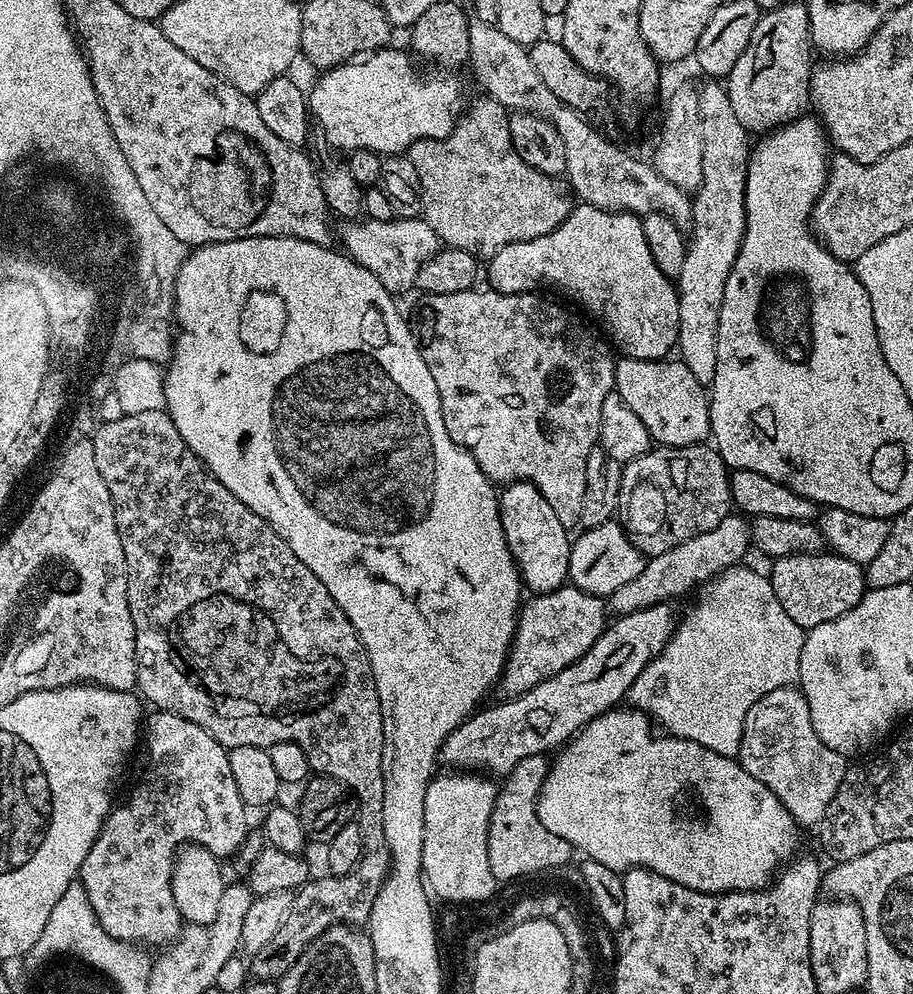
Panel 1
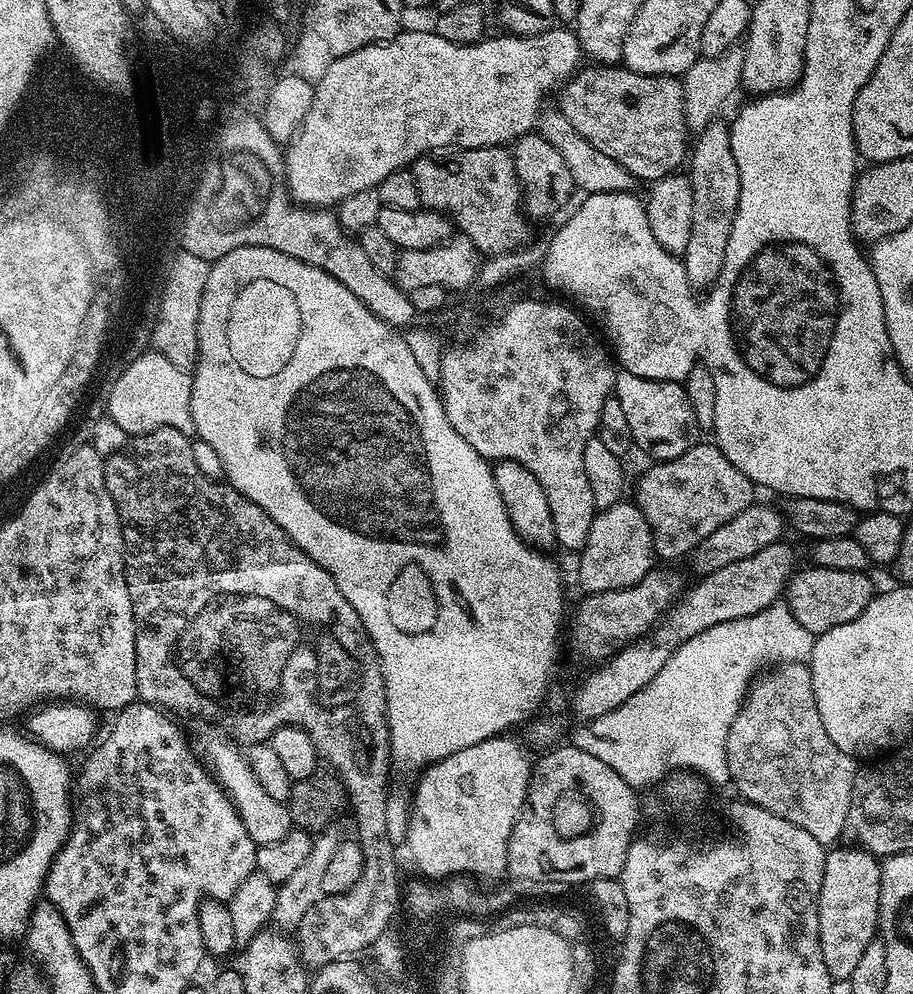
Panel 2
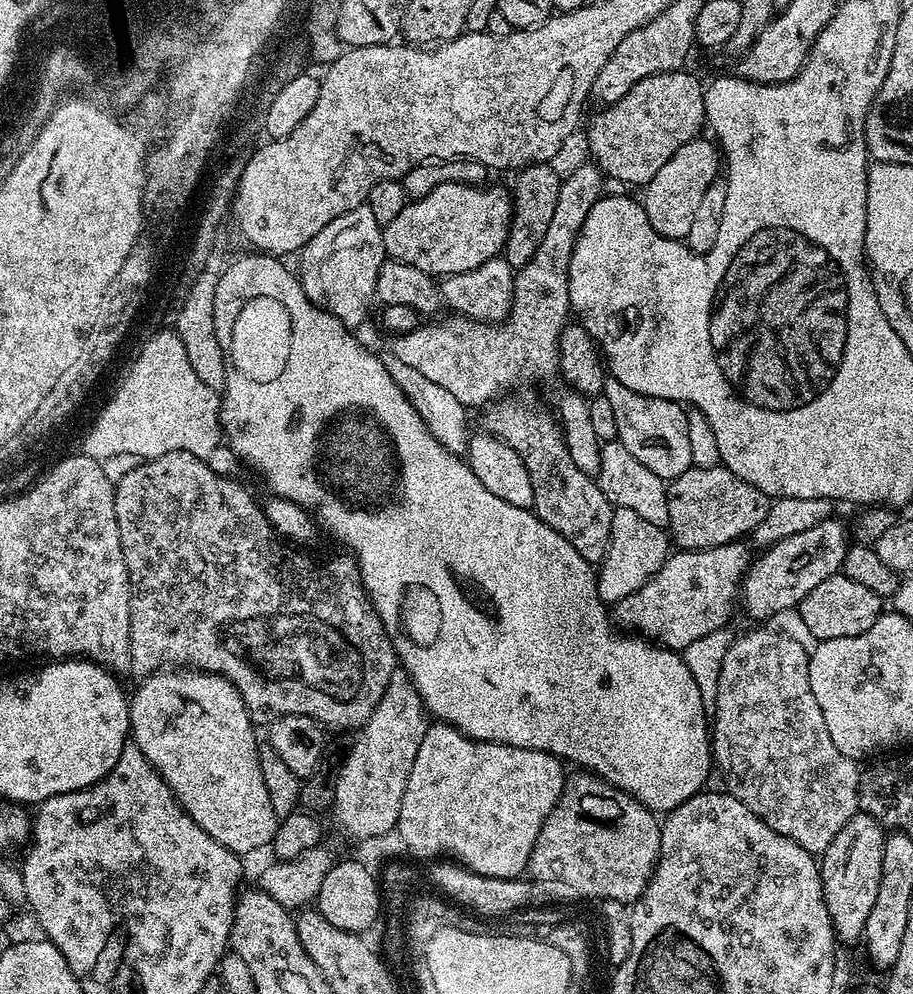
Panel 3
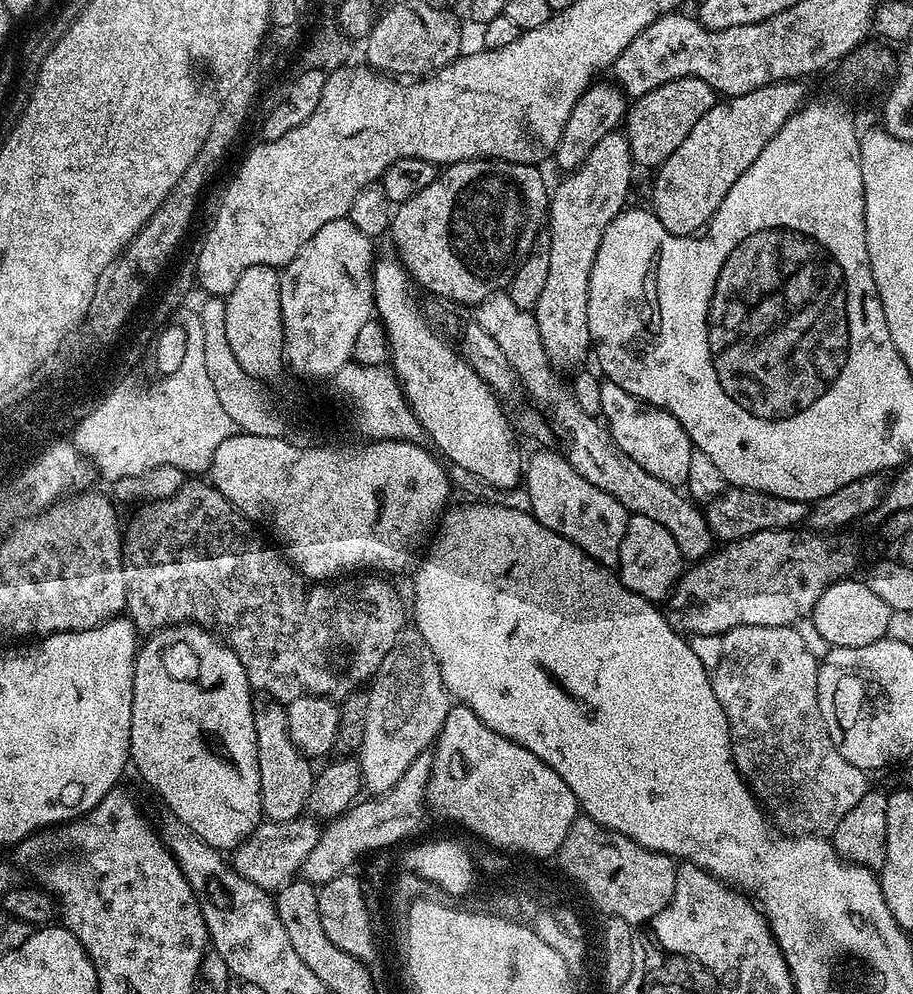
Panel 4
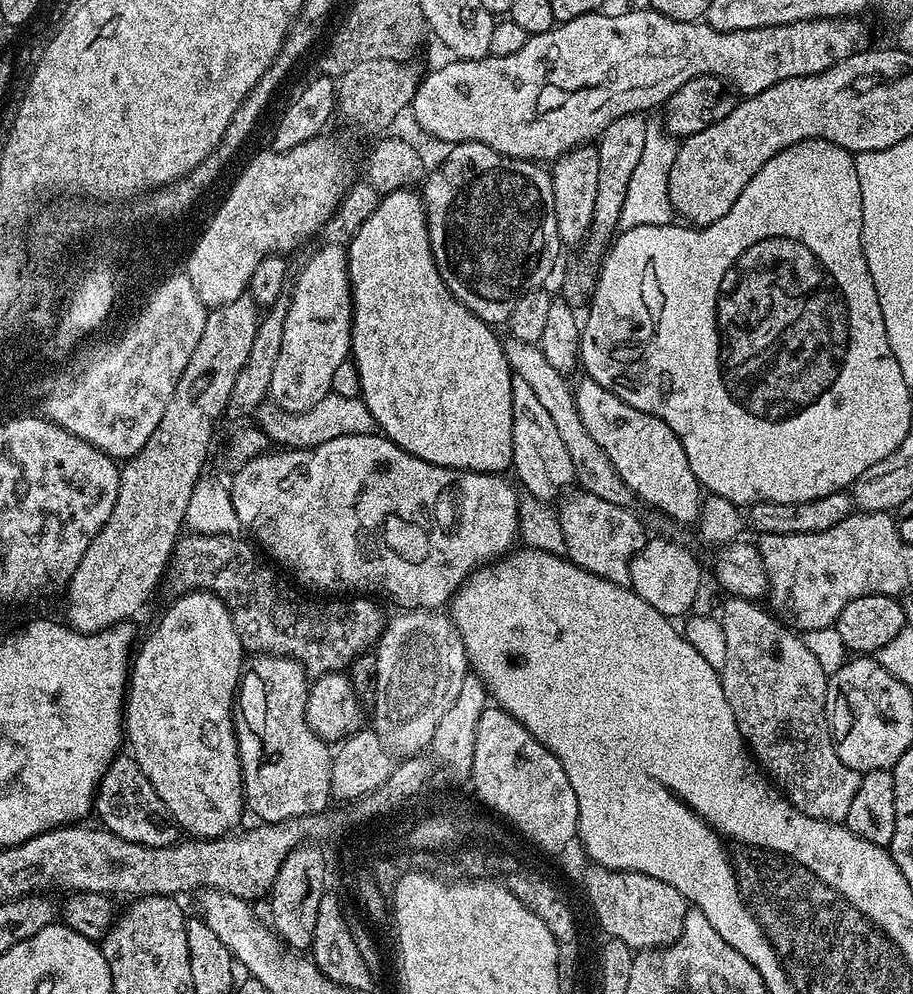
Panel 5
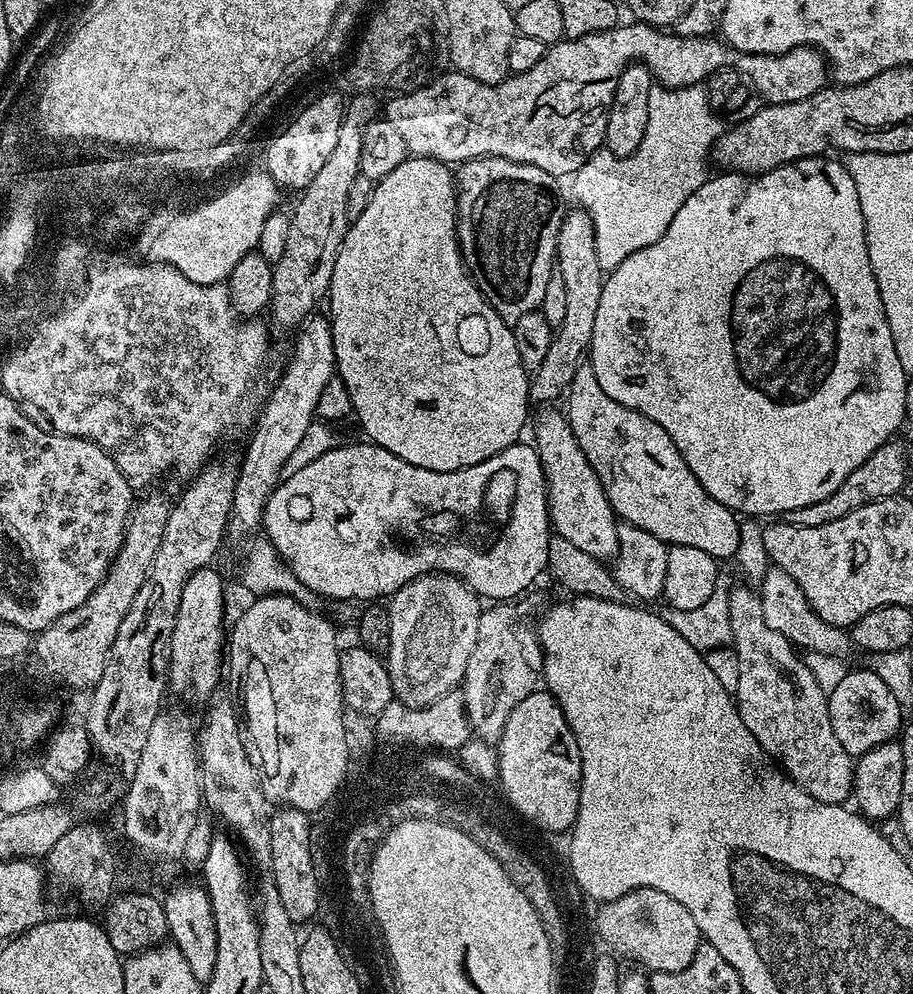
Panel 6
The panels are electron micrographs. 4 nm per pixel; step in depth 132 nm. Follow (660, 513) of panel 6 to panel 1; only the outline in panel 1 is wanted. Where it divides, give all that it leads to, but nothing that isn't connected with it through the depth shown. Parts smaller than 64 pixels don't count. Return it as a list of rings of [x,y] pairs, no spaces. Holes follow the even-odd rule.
[[[629,356],[617,359],[614,390],[622,402],[642,418],[642,426],[646,426],[649,437],[657,445],[681,448],[709,439],[712,430],[710,396],[683,360],[635,360]]]

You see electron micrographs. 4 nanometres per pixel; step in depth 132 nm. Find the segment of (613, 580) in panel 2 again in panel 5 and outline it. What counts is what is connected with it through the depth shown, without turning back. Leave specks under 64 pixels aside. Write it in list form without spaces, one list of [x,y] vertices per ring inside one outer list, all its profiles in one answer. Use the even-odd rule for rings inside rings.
[[[649,539],[640,553],[633,558],[630,566],[630,587],[637,592],[658,614],[669,618],[683,617],[691,613],[700,592],[700,564],[688,548],[675,544],[672,540]],[[692,608],[692,609],[691,609]],[[684,612],[684,613],[683,613]]]

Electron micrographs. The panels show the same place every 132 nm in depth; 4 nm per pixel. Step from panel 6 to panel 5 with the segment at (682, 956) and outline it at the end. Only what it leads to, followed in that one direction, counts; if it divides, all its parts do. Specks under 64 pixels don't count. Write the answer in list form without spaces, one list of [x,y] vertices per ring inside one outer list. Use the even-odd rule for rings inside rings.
[[[596,871],[589,877],[589,888],[599,912],[595,923],[604,927],[613,940],[626,942],[634,950],[651,950],[674,943],[682,934],[682,922],[690,905],[670,882],[662,882],[662,878]]]

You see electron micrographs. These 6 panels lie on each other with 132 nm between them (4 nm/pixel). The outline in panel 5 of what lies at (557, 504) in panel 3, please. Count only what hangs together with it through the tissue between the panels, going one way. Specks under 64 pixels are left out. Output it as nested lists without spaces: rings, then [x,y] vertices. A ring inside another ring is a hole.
[[[568,490],[559,497],[558,515],[565,539],[565,553],[582,570],[590,570],[590,574],[598,574],[598,578],[606,578],[615,584],[628,584],[631,581],[630,566],[632,560],[646,542],[644,528],[640,520],[631,511],[631,507],[606,502],[606,498],[598,498],[598,494],[590,494],[583,490]]]

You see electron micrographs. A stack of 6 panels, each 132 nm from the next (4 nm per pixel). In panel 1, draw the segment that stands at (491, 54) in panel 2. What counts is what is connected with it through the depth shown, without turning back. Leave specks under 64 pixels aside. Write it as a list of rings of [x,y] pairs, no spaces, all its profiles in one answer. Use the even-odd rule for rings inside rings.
[[[392,47],[377,48],[355,62],[327,69],[307,93],[311,119],[320,123],[330,147],[344,154],[360,149],[404,154],[415,140],[438,140],[449,136],[456,127],[462,107],[460,84],[452,77],[455,75],[428,76],[423,80],[412,65],[413,57]]]

